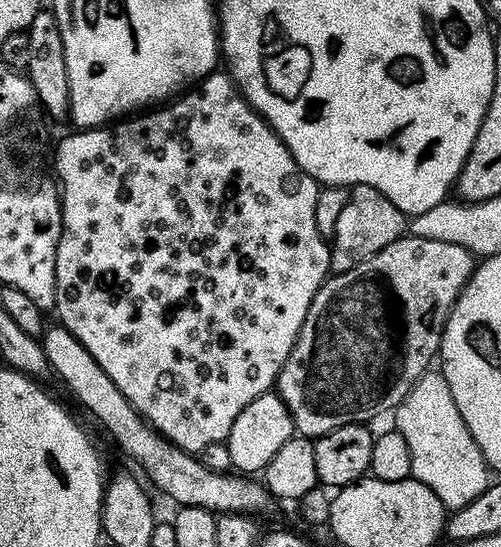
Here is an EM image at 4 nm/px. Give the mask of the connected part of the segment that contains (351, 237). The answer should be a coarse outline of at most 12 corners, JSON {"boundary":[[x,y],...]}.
{"boundary":[[357,184],[330,238],[333,273],[405,235],[386,194]]}

